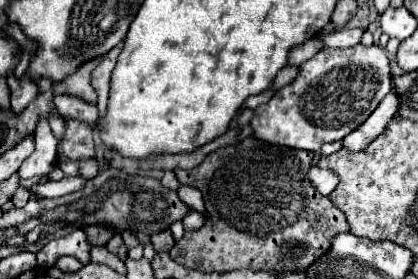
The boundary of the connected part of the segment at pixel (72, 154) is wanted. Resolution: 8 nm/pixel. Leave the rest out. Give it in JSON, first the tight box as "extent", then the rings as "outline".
{"extent":[56,116,94,163],"outline":[[[62,116],[66,123],[66,131],[62,139],[58,141],[58,155],[56,163],[62,163],[66,159],[94,159],[94,141],[92,141],[92,125]]]}

